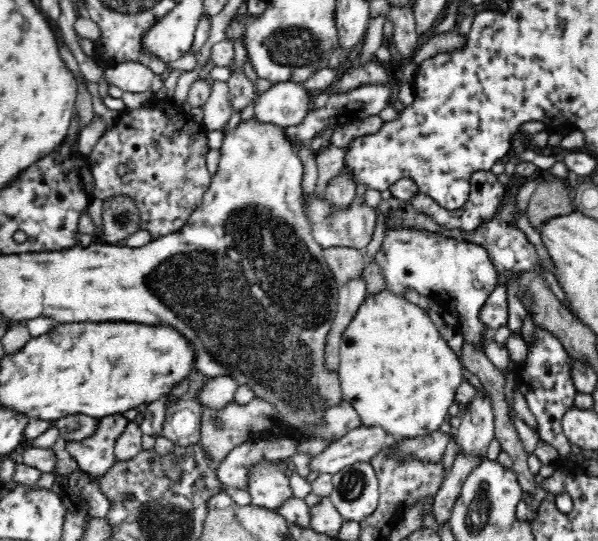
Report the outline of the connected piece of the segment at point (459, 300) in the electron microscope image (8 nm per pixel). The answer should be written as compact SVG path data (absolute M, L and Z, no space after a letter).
M386 213L385 237L380 250L375 254L375 261L386 279L386 291L404 296L410 288L433 299L442 310L455 309L457 315L460 315L458 324L463 341L482 350L482 333L488 327L480 319L480 310L498 284L498 272L486 249L477 243L450 239L428 231L390 228L390 213Z

